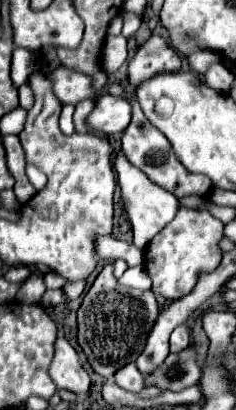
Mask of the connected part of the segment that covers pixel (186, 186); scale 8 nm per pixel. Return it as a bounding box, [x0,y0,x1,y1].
[107,81,211,197]

